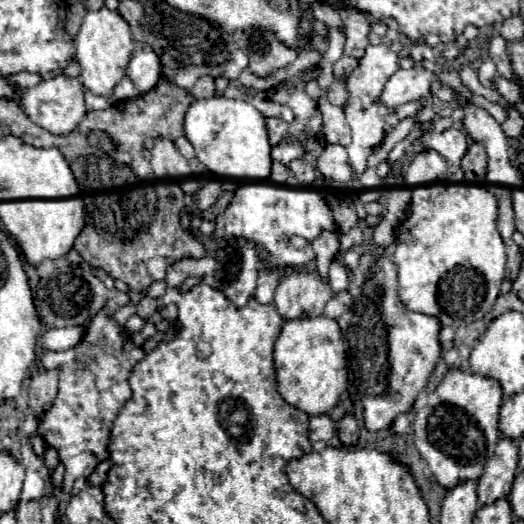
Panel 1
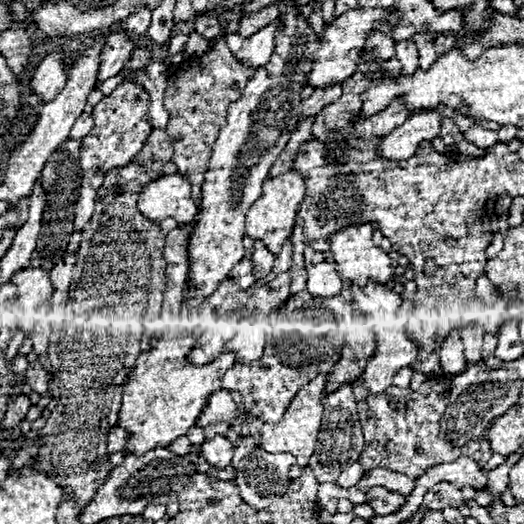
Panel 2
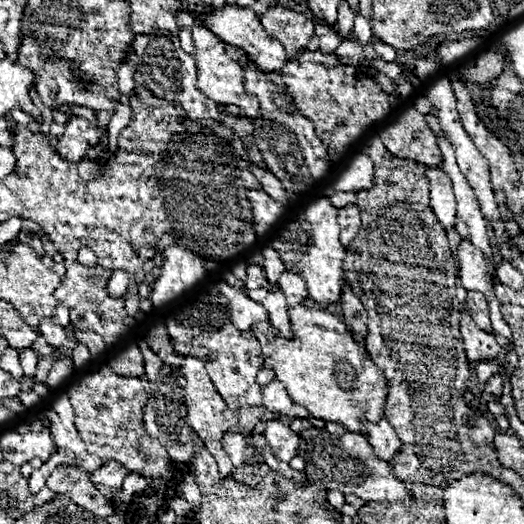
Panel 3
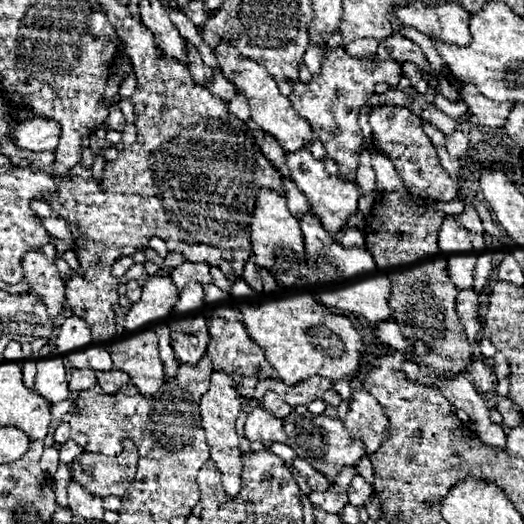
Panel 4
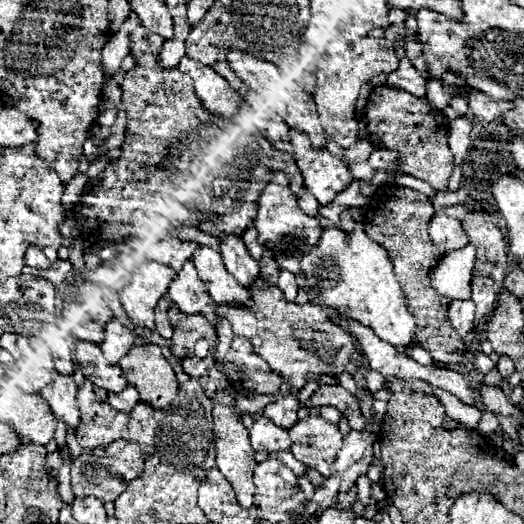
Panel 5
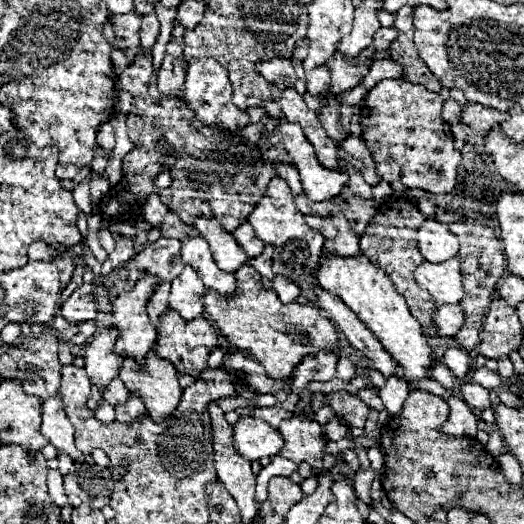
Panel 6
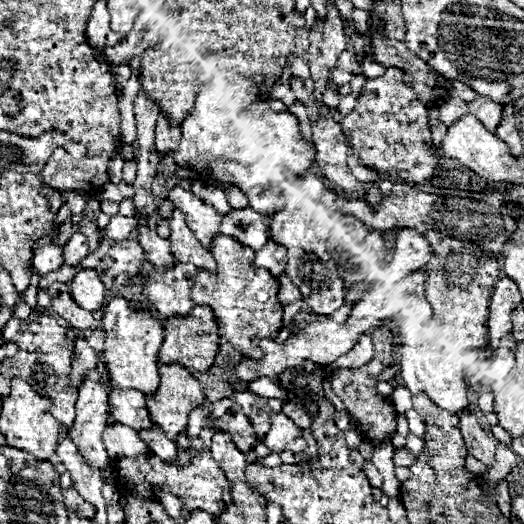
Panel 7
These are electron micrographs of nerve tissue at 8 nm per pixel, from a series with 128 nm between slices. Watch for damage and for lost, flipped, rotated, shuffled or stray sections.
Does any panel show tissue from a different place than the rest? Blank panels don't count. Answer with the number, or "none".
1

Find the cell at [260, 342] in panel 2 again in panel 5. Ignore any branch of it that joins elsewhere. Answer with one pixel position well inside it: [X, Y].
[224, 289]

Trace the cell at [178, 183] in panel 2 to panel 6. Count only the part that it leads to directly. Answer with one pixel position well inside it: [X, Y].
[319, 184]

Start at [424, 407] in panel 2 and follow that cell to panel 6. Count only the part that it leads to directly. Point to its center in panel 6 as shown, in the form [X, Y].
[169, 463]

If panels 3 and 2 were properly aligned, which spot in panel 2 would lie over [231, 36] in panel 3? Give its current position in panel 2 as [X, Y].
[305, 26]

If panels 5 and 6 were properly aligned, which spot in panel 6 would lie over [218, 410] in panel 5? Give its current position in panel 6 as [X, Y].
[215, 414]

